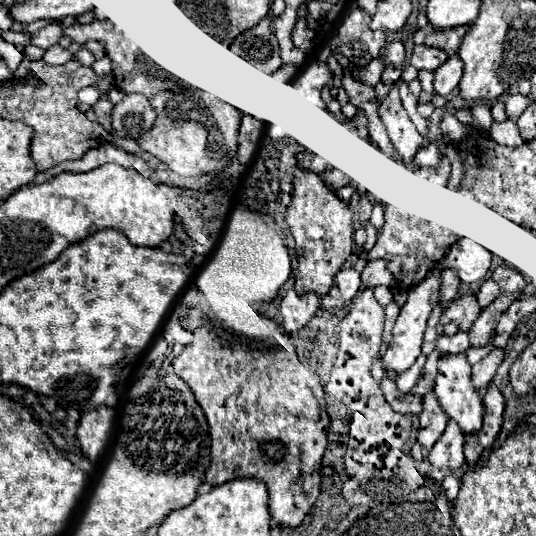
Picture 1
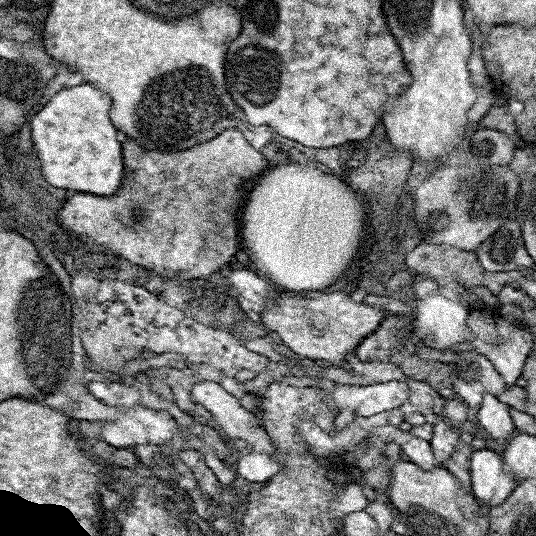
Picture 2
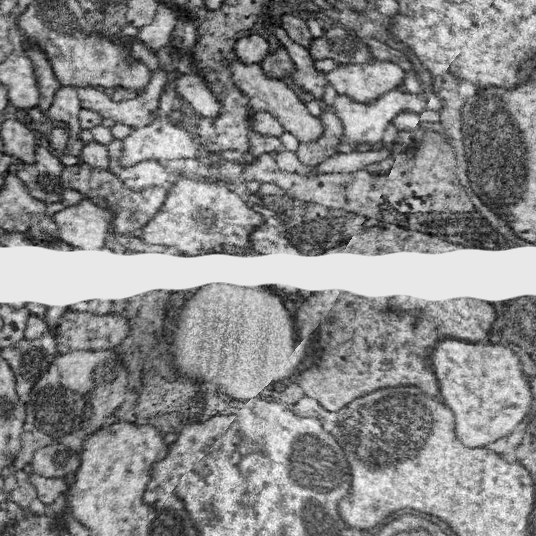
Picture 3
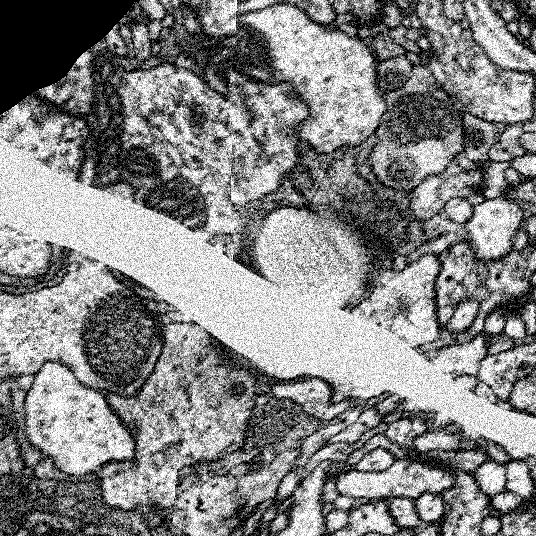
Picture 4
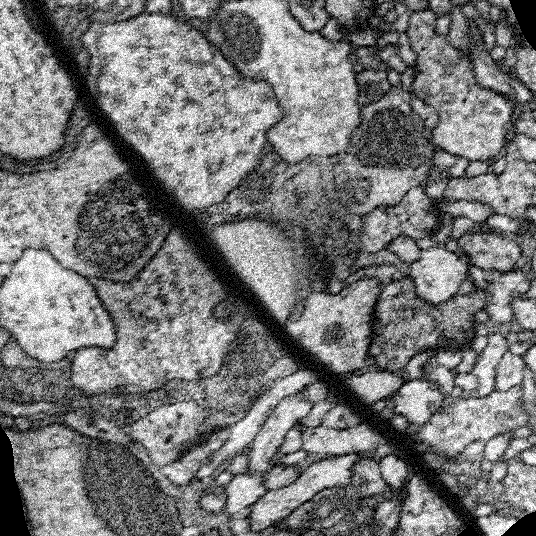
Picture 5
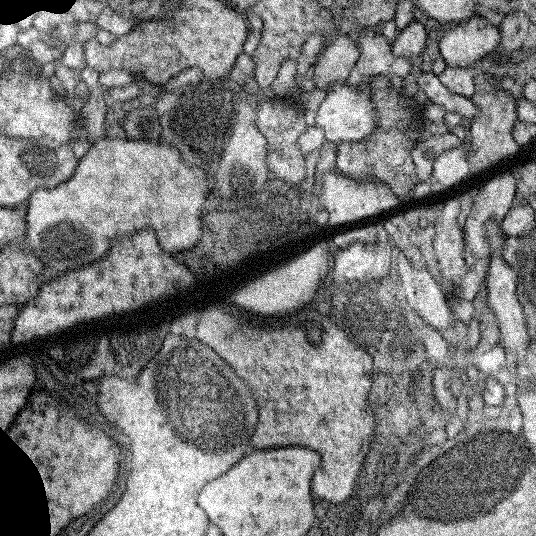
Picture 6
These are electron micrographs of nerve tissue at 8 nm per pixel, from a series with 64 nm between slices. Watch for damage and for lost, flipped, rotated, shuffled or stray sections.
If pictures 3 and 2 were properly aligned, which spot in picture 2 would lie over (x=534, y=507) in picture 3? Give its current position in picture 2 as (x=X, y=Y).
(x=44, y=14)

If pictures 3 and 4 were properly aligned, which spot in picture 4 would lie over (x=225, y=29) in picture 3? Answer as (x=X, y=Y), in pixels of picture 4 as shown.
(x=462, y=507)

